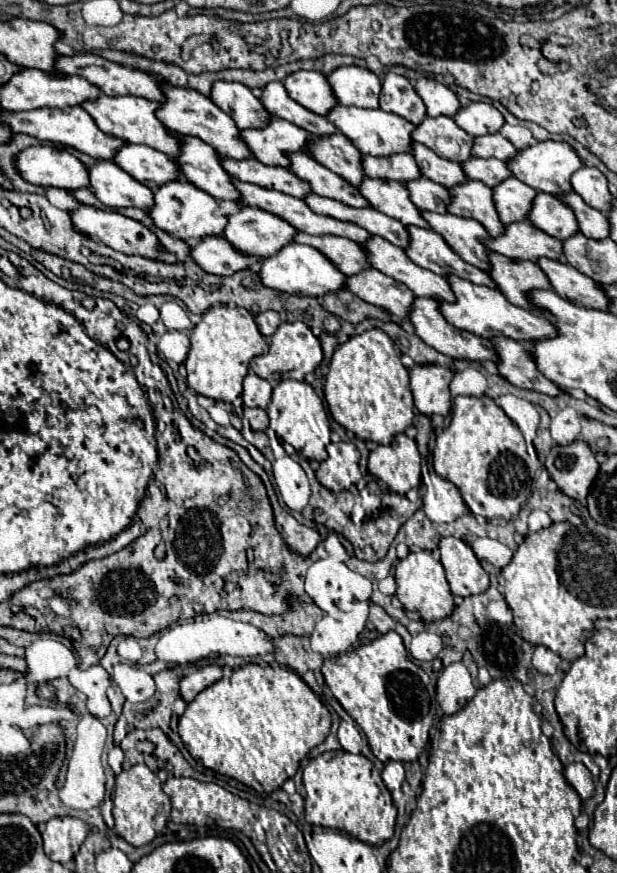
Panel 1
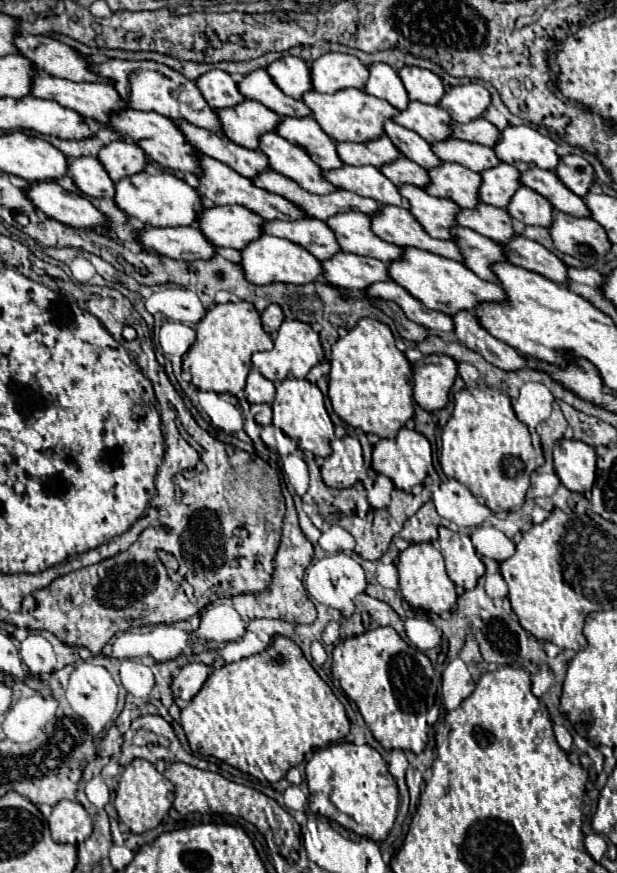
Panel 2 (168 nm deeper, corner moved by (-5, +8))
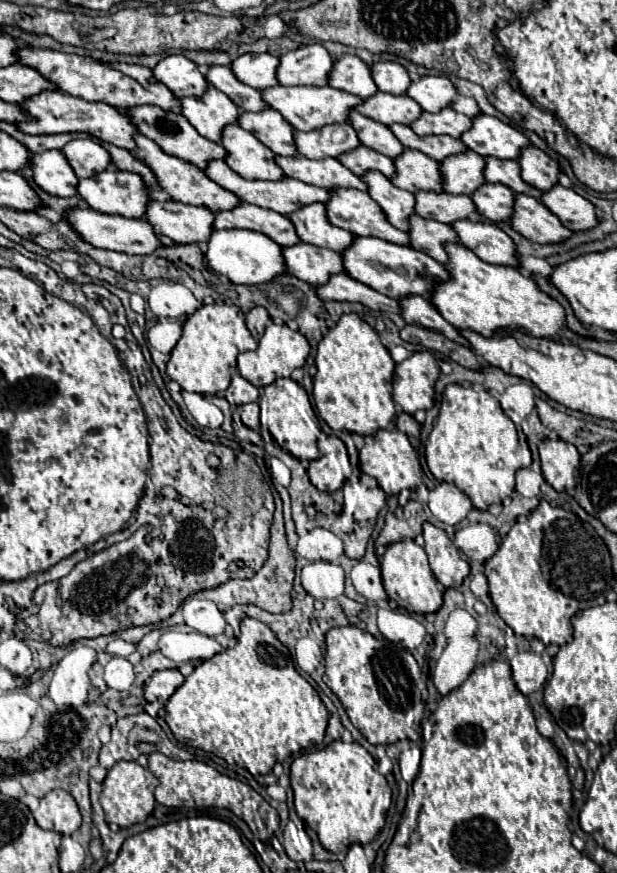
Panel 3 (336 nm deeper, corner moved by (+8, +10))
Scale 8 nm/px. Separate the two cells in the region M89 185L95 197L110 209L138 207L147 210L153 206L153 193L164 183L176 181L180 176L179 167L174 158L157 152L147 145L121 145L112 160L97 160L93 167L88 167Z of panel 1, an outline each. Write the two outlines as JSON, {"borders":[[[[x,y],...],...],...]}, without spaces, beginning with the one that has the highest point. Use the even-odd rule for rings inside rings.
{"borders":[[[[121,145],[112,157],[113,163],[133,177],[138,183],[157,191],[164,183],[176,181],[180,176],[179,167],[174,158],[157,152],[147,145]]],[[[97,160],[93,167],[88,167],[89,185],[95,197],[110,209],[117,210],[119,208],[138,207],[138,209],[147,210],[153,206],[153,193],[149,187],[145,187],[142,183],[138,183],[125,173],[123,169],[119,169],[112,160]]]]}

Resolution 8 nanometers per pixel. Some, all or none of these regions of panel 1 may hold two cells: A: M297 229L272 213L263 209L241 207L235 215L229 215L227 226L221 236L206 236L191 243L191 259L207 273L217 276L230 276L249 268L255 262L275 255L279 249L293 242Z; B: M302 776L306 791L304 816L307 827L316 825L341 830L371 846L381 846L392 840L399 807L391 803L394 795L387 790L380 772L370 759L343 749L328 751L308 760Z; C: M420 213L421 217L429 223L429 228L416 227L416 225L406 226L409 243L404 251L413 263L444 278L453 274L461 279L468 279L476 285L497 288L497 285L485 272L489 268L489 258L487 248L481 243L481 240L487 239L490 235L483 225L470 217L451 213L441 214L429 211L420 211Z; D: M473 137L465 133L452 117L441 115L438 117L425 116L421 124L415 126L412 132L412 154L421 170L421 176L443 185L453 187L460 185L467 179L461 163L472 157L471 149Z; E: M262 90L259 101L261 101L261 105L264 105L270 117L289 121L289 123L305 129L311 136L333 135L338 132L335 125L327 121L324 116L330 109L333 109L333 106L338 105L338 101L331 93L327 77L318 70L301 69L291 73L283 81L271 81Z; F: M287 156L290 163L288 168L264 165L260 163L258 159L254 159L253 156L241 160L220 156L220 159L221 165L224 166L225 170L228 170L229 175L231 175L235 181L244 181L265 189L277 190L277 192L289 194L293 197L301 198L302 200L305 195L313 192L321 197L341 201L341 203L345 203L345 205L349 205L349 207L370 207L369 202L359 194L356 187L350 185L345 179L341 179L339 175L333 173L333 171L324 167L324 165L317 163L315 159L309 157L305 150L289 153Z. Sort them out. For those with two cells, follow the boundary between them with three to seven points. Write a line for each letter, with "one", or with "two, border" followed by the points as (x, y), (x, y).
A: two, border (220, 236), (240, 252), (255, 256), (259, 260)
B: one
C: two, border (429, 228), (436, 232), (463, 260), (484, 271)
D: two, border (412, 140), (421, 142), (440, 156), (460, 164)
E: two, border (280, 81), (284, 90), (296, 102), (323, 116)
F: two, border (288, 167), (307, 183), (311, 192)

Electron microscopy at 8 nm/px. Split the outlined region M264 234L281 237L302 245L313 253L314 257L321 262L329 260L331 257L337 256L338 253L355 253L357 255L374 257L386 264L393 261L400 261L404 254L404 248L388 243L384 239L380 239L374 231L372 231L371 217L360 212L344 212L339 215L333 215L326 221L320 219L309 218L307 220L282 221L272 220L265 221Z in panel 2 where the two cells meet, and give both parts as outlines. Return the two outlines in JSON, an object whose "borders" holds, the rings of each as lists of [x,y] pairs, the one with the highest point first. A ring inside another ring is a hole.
{"borders":[[[[344,212],[325,221],[334,231],[343,252],[374,257],[386,264],[400,261],[404,248],[380,239],[372,231],[371,217],[360,212]]],[[[320,219],[265,221],[264,234],[281,237],[302,245],[321,262],[343,252],[338,238],[328,223]]]]}

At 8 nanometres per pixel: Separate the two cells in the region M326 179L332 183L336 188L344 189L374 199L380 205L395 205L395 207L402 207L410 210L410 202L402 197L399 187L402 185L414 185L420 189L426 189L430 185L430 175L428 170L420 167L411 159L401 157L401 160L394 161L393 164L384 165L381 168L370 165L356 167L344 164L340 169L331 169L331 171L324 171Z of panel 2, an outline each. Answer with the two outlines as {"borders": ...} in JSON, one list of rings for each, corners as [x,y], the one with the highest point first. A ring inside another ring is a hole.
{"borders":[[[[401,157],[401,160],[394,161],[393,164],[382,166],[380,171],[398,188],[402,185],[414,185],[425,190],[430,185],[428,170],[406,157]]],[[[344,164],[344,167],[324,171],[324,174],[336,188],[374,199],[380,205],[395,205],[410,210],[410,202],[402,197],[399,188],[380,171],[379,167]]]]}

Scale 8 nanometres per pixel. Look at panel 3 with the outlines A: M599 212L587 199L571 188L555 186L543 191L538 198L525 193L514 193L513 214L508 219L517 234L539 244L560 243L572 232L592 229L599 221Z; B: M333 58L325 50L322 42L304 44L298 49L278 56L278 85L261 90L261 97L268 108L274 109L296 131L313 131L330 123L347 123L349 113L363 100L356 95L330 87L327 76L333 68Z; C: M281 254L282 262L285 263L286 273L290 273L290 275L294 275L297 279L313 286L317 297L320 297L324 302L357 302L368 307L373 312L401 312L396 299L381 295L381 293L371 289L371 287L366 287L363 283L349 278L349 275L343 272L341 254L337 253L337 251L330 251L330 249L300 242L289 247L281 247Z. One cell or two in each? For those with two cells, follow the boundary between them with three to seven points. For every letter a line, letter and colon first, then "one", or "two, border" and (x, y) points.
A: two, border (538, 198), (554, 216), (571, 232)
B: two, border (278, 84), (317, 86), (326, 84)
C: two, border (344, 272), (331, 274), (323, 282), (313, 286)

